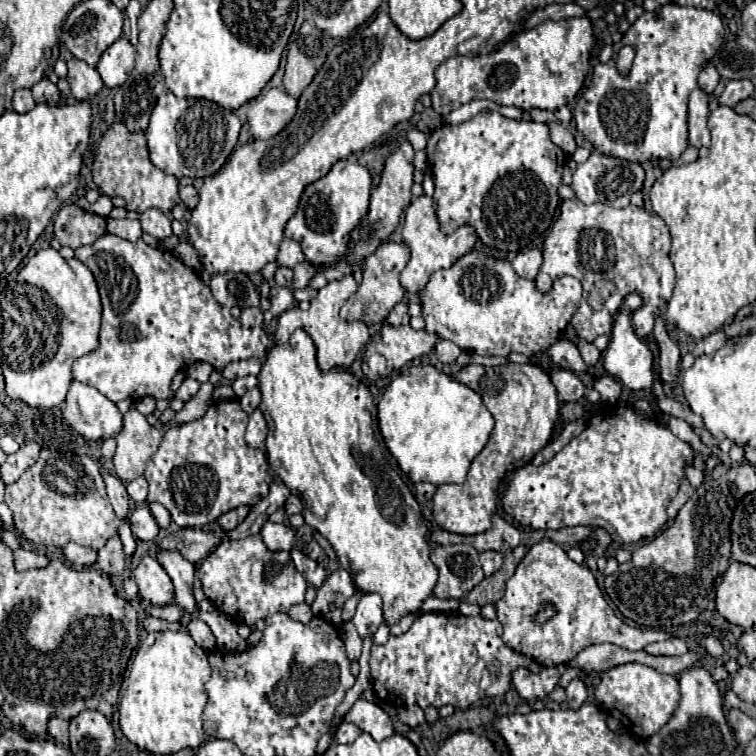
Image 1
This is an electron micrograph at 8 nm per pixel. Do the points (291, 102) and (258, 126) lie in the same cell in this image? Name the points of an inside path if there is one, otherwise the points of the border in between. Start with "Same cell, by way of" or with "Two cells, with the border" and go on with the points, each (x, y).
Same cell, by way of (262, 104)

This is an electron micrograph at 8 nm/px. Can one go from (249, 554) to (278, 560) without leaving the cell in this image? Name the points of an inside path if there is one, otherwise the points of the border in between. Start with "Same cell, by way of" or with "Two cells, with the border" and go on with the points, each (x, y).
Same cell, by way of (261, 554)

